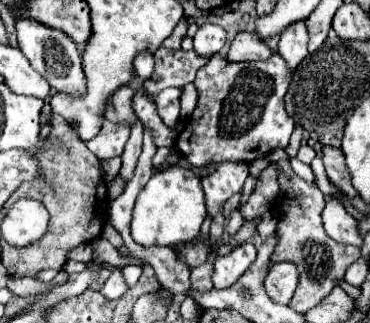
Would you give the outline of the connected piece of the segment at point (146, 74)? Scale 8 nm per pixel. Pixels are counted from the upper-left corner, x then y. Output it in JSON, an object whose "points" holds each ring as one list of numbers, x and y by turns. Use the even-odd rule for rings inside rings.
{"points":[[142,50,142,52,134,58,134,72,136,72,142,80,146,80,146,78,150,78,152,70,154,70,154,56,152,56,148,50]]}

